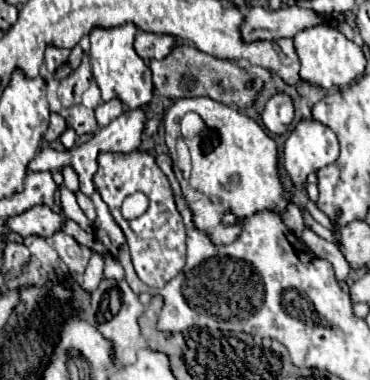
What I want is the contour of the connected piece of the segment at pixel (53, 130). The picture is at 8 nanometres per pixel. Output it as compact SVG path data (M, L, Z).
M52 112L52 114L50 114L50 126L48 126L48 132L44 134L44 138L46 138L48 142L54 142L54 140L60 138L60 134L66 132L66 128L68 128L66 120L64 120L62 116L58 116L58 114Z

